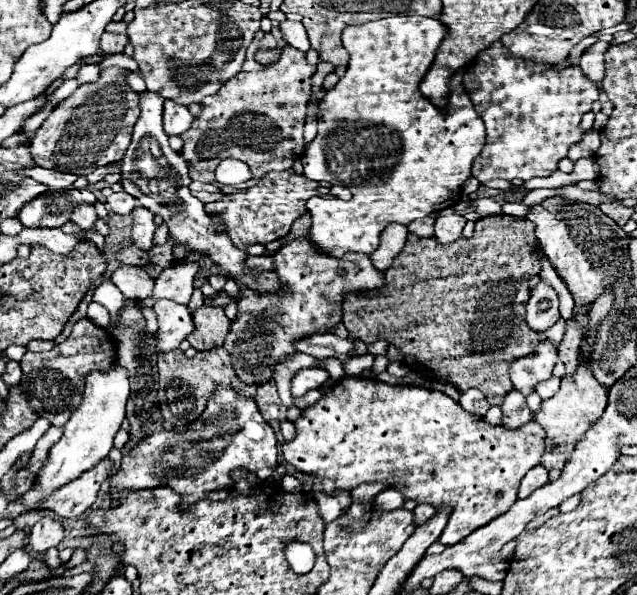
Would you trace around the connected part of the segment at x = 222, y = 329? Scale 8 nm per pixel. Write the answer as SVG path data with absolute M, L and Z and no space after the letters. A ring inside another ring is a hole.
M201 306L193 310L195 334L187 338L195 350L211 350L215 346L223 346L225 336L231 328L231 320L225 316L223 308Z

